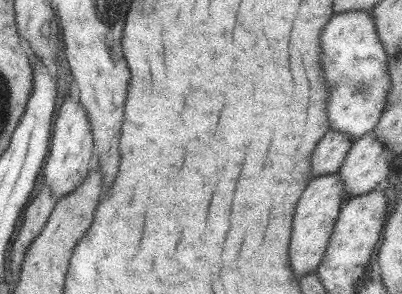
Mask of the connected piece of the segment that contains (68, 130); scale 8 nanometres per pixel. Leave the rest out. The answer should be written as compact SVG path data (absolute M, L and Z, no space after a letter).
M66 95L58 112L55 130L51 141L51 153L44 168L45 184L50 185L60 200L79 187L90 176L93 165L96 163L95 134L92 134L92 122L82 106L81 100L74 100Z

